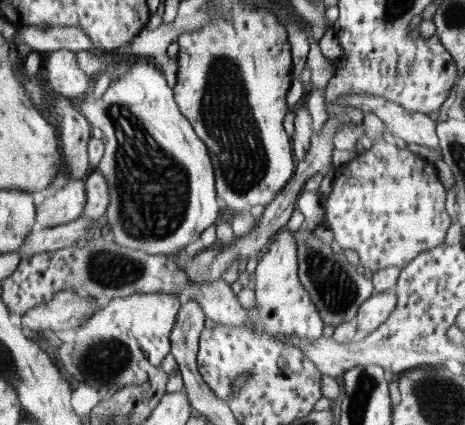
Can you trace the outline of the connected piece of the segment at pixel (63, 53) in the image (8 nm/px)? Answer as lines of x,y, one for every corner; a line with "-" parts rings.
68,50
53,51
46,60
46,82
51,90
70,100
84,100
94,79
78,66
76,55

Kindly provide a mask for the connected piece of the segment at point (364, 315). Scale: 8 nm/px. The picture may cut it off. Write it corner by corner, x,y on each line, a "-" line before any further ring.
395,287
383,293
372,294
368,300
365,300
358,307
354,319
358,326
358,335
367,336
382,325
395,310
397,300

